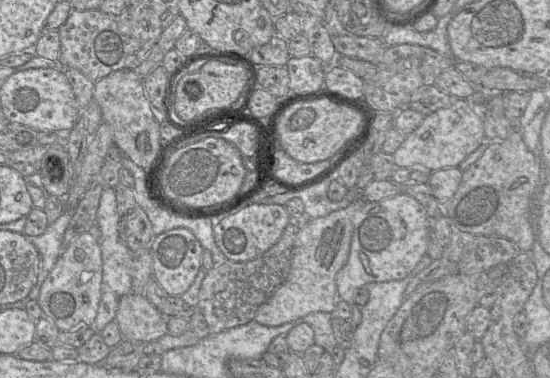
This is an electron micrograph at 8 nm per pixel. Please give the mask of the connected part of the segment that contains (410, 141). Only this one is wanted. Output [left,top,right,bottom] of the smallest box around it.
[393,98,484,172]

